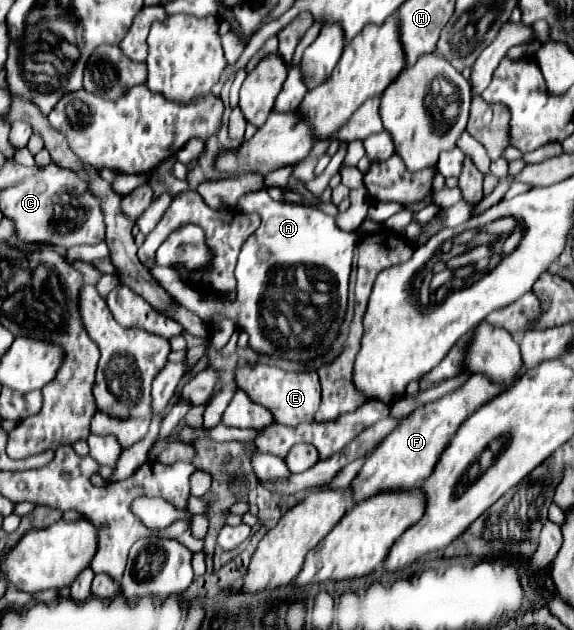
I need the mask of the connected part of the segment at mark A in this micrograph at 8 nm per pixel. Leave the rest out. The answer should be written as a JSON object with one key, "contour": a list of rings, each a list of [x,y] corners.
{"contour":[[[265,190],[247,194],[239,198],[236,209],[244,213],[257,212],[261,216],[261,224],[257,232],[253,232],[239,254],[235,276],[237,276],[237,298],[228,300],[214,294],[201,294],[181,277],[178,270],[170,267],[157,266],[153,269],[154,278],[161,283],[184,307],[193,311],[204,322],[216,324],[225,318],[231,318],[235,326],[249,334],[249,346],[261,354],[261,338],[267,342],[269,334],[265,334],[263,318],[261,318],[261,302],[265,288],[269,284],[269,272],[277,270],[281,266],[321,266],[327,268],[333,274],[333,280],[337,282],[337,294],[339,294],[339,308],[337,308],[337,324],[345,318],[347,312],[347,286],[349,286],[349,274],[351,274],[351,262],[353,262],[353,250],[357,246],[359,236],[355,232],[345,232],[337,226],[335,218],[325,214],[315,204],[299,204],[299,202],[287,202],[279,200],[275,202]]]}

